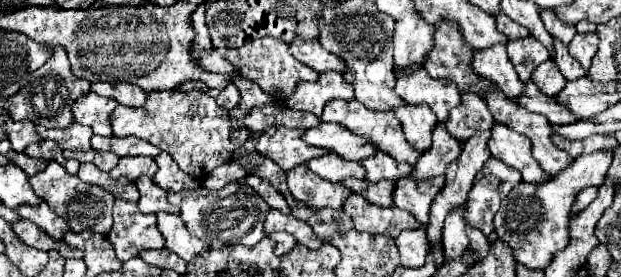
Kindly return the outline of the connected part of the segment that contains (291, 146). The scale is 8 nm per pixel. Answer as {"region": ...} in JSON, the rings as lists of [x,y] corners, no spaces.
{"region":[[[283,126],[267,128],[259,136],[255,150],[265,158],[275,160],[285,172],[289,172],[295,166],[307,164],[311,158],[317,158],[329,152],[319,146],[309,146],[303,140],[303,130],[297,130],[297,128],[291,130]]]}

